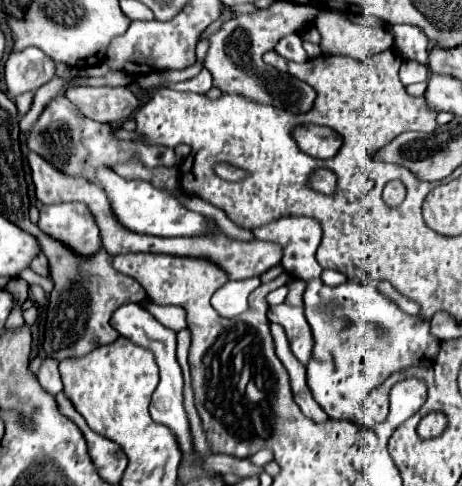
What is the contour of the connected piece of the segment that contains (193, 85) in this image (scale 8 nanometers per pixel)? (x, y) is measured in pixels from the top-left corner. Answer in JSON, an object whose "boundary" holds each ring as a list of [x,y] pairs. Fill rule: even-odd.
{"boundary":[[[203,67],[201,73],[189,81],[179,81],[179,83],[167,83],[169,89],[175,91],[193,91],[193,93],[207,93],[213,87],[213,79],[211,73]]]}

